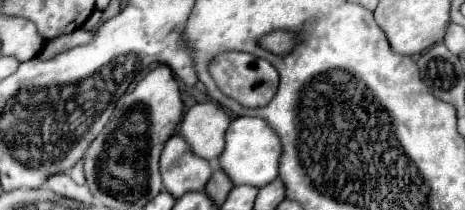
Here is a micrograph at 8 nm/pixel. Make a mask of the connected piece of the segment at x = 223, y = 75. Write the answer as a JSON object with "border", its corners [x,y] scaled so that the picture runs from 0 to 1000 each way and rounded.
{"border":[[[475,252],[454,300],[454,357],[462,367],[462,395],[471,405],[471,424],[480,443],[488,443],[492,462],[505,462],[527,510],[574,500],[600,405],[600,357],[596,357],[591,319],[578,290],[535,262],[535,252]]]}

